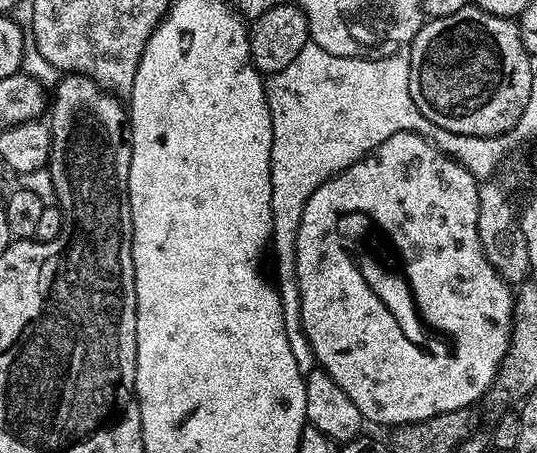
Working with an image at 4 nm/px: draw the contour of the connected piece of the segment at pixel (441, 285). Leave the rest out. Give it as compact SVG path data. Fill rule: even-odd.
M396 133L387 138L383 143L376 145L372 152L365 154L358 161L352 161L346 169L340 173L334 174L333 177L327 178L325 182L313 192L307 199L307 203L303 207L303 215L299 223L299 231L297 232L297 247L293 251L293 260L295 262L295 284L299 295L301 296L301 323L303 331L307 335L307 339L313 348L313 356L316 364L325 372L331 375L331 379L335 379L335 383L339 383L339 387L343 387L343 391L347 391L347 395L351 399L351 403L355 403L355 407L359 407L362 418L366 422L378 421L381 425L389 425L388 427L396 427L398 425L406 425L412 421L426 421L440 413L453 413L456 409L469 409L472 401L483 396L485 391L490 387L493 380L498 380L501 372L502 364L505 360L506 353L509 352L509 335L513 327L513 318L515 316L515 293L511 288L510 282L498 273L497 268L493 266L485 258L485 252L481 246L479 239L479 191L477 186L478 178L462 165L455 157L450 157L442 149L438 149L428 137L424 137L422 133Z

